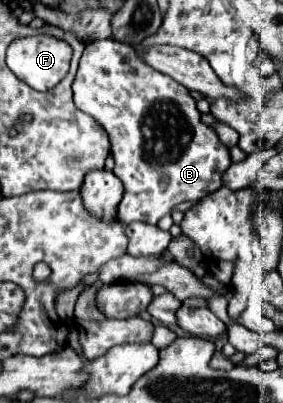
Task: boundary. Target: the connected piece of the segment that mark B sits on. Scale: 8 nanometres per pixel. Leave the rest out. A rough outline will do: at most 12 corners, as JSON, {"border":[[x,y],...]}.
{"border":[[113,39],[73,101],[111,139],[121,223],[221,187],[229,149],[189,89]]}

